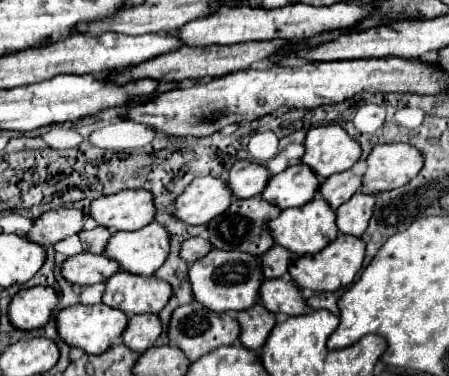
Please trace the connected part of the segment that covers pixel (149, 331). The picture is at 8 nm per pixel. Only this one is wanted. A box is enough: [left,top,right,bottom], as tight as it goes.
[120,314,162,354]

